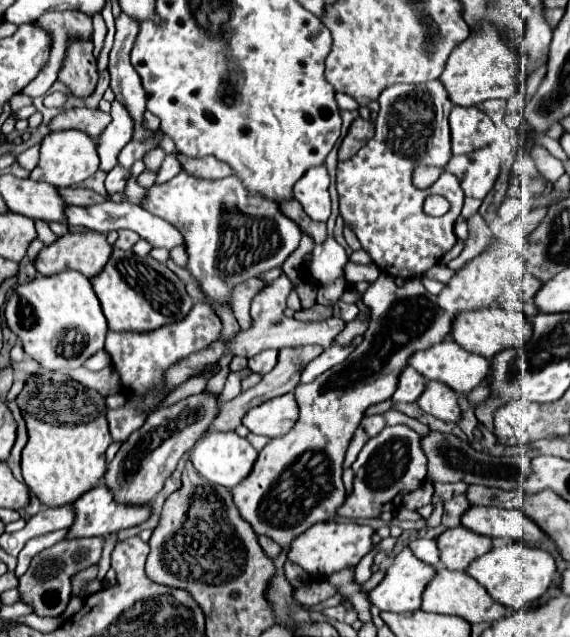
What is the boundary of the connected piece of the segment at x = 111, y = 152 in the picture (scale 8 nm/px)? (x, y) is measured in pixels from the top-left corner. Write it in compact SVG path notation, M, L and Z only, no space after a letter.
M117 99L113 101L111 117L113 121L107 125L107 129L101 133L97 141L97 153L101 159L99 169L103 171L111 171L117 165L117 155L131 141L133 123L135 123L129 109Z

